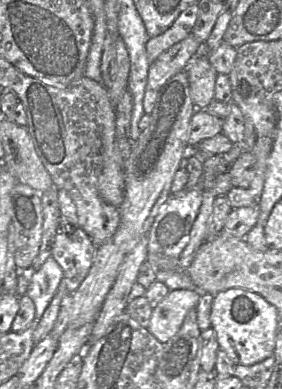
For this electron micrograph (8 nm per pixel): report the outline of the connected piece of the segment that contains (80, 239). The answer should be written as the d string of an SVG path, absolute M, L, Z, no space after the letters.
M61 220L54 238L52 257L63 271L68 294L72 294L87 277L97 246L83 228Z

